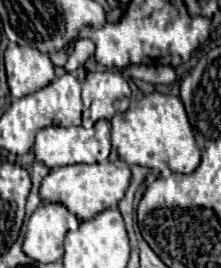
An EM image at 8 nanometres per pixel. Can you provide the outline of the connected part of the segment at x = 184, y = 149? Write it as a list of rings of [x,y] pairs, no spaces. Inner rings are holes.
[[[146,94],[132,110],[118,114],[110,120],[112,124],[112,146],[118,150],[120,160],[126,164],[138,164],[146,168],[158,168],[166,164],[172,172],[192,174],[200,166],[200,150],[194,142],[194,130],[186,110],[176,96],[168,94]]]

